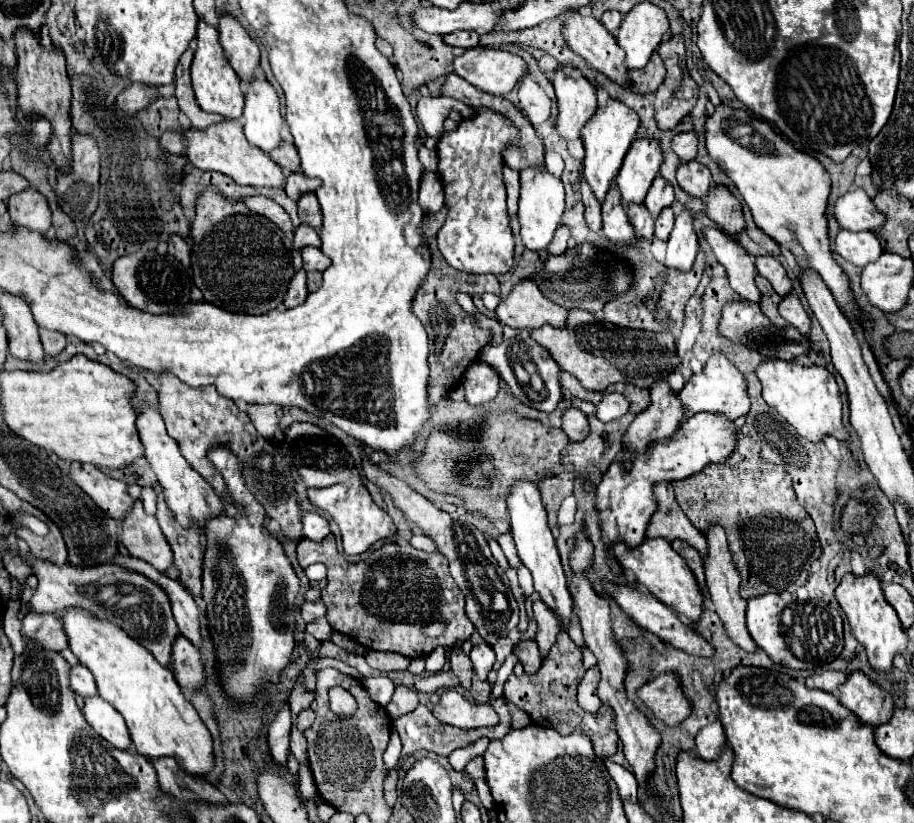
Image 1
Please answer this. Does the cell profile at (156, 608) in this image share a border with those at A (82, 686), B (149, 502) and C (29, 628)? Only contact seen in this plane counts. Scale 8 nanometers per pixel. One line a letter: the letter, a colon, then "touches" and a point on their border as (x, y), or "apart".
A: apart
B: apart
C: touches (43, 613)

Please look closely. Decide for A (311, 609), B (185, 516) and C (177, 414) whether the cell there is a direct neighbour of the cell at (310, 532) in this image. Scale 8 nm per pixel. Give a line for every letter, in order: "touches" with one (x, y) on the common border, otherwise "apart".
A: apart
B: apart
C: touches (301, 525)

